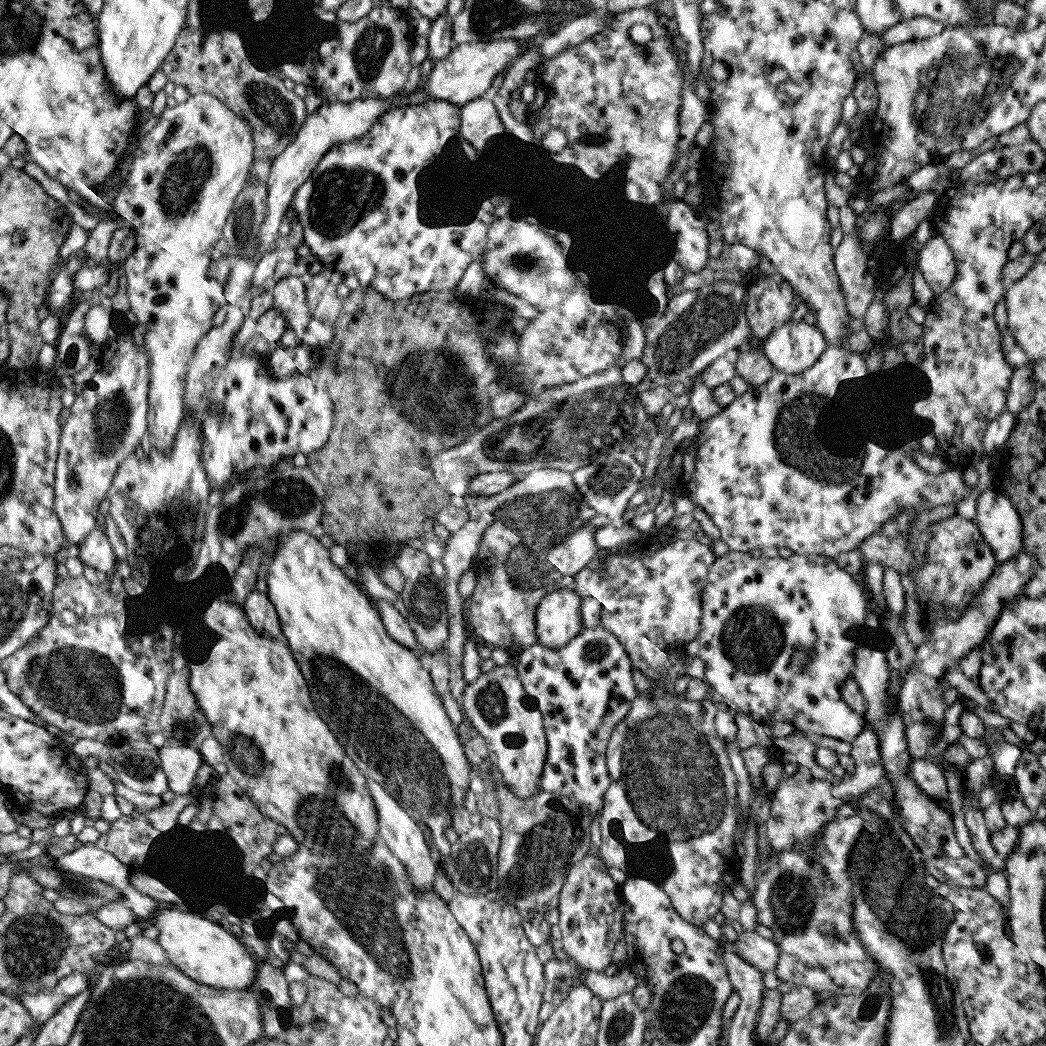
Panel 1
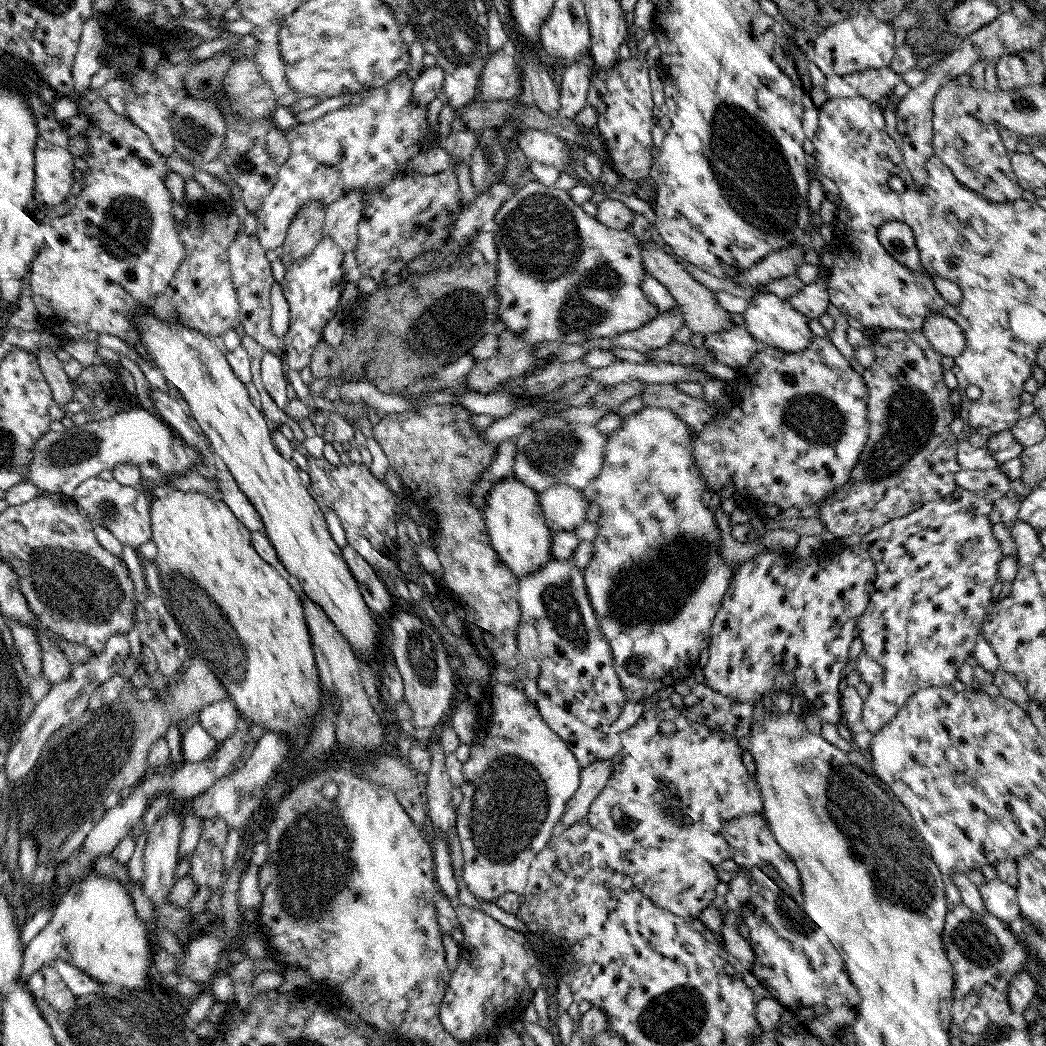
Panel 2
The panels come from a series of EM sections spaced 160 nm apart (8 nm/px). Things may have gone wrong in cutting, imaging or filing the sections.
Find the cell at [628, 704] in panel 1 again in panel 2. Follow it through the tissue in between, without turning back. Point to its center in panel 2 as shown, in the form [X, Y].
[565, 669]

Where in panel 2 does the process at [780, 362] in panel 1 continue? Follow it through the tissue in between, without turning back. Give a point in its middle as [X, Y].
[776, 323]

